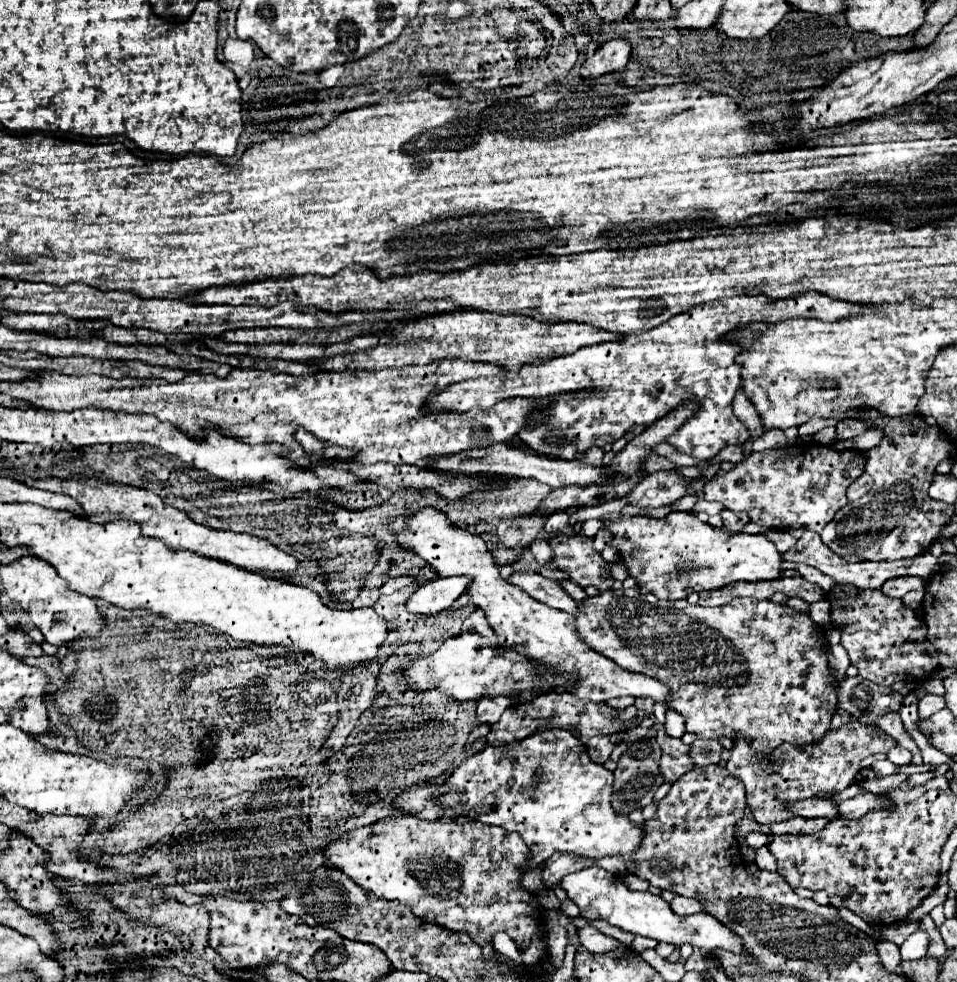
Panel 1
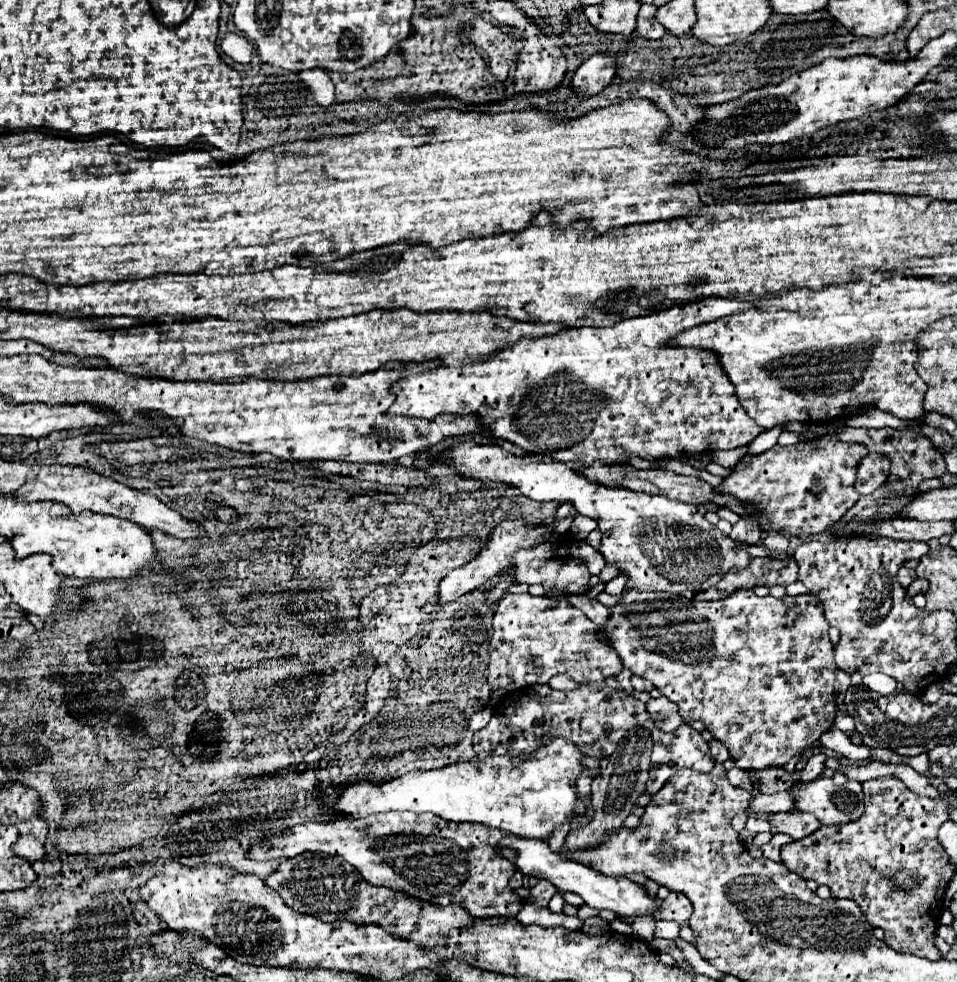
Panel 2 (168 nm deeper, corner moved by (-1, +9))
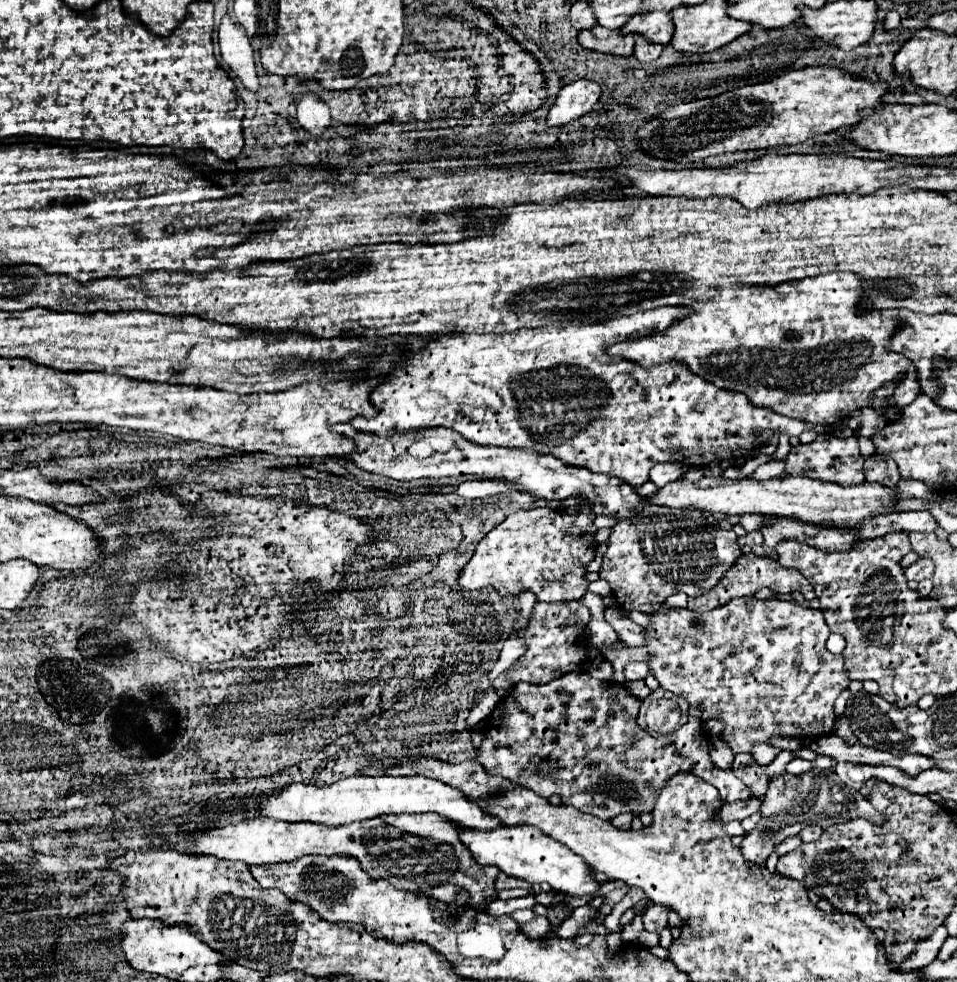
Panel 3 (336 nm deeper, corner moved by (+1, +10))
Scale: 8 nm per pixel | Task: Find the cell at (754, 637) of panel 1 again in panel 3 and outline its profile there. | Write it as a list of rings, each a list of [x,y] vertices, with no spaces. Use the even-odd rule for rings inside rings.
[[[738,597],[730,603],[716,607],[708,617],[692,621],[684,631],[662,635],[654,629],[644,631],[644,641],[650,659],[648,669],[658,679],[664,691],[670,691],[688,701],[688,717],[702,721],[720,719],[722,739],[730,745],[732,753],[750,753],[754,743],[770,743],[774,737],[814,739],[830,735],[836,715],[834,701],[848,687],[842,655],[826,649],[830,629],[822,619],[820,609],[802,607],[784,599],[756,599]]]

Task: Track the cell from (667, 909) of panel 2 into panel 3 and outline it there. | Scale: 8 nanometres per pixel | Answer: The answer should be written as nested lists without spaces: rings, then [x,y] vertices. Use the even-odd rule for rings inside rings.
[[[650,905],[648,907],[648,911],[644,913],[644,917],[642,917],[642,921],[644,921],[644,929],[646,931],[656,931],[656,933],[660,933],[662,929],[666,929],[668,927],[668,913],[670,913],[672,909],[670,907],[666,907],[666,905]]]

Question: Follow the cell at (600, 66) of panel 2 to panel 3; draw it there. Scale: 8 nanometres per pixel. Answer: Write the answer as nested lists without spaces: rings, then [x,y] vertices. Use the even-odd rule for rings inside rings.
[[[578,79],[564,85],[548,113],[548,125],[560,127],[594,109],[600,99],[600,85],[592,79]]]

